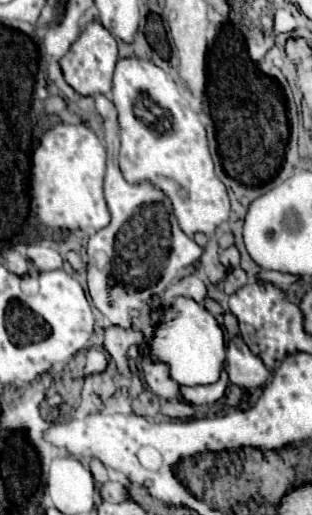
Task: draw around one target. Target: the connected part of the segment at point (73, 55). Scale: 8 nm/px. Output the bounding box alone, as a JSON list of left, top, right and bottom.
[61,21,117,95]

